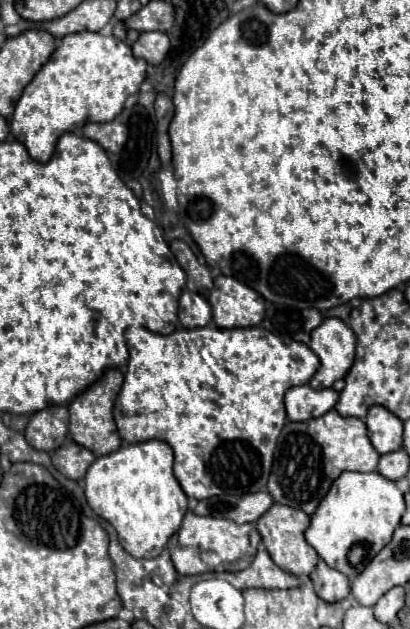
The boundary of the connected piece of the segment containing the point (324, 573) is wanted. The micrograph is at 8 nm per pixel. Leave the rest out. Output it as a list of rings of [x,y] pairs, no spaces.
[[[318,562],[316,570],[310,574],[316,594],[326,602],[336,602],[350,596],[350,580],[340,570],[326,566],[326,562]]]

